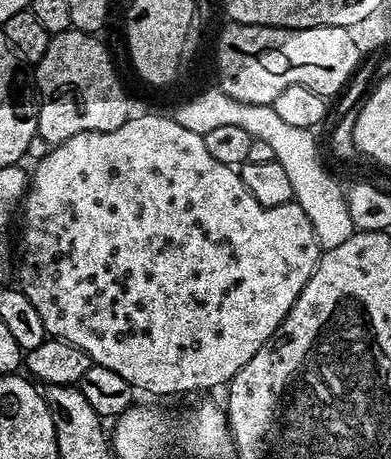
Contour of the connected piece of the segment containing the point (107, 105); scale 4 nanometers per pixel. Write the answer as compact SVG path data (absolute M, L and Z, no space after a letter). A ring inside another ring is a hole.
M72 28L52 35L49 47L36 63L41 107L35 113L37 134L45 144L56 144L79 132L111 132L131 116L129 98L117 79L117 70L100 37Z

